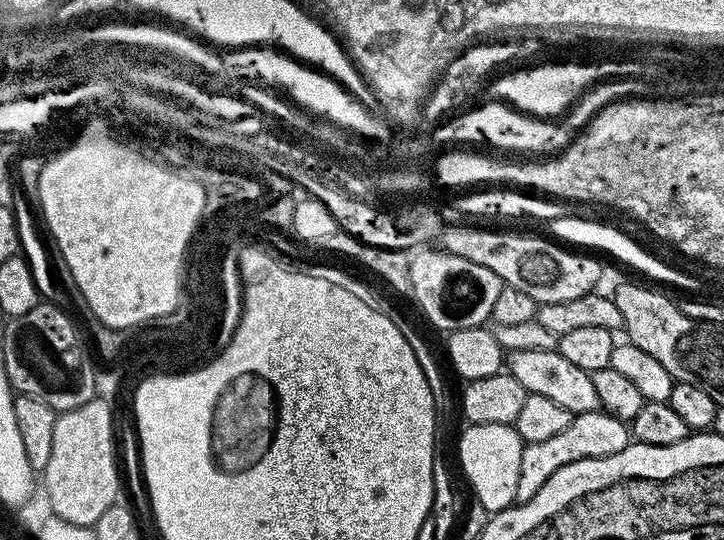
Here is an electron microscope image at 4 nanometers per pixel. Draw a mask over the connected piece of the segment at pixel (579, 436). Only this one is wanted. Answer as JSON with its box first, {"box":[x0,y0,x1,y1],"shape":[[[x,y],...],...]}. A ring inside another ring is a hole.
{"box":[516,410,630,505],"shape":[[[597,410],[595,412],[575,413],[566,426],[554,434],[554,438],[546,438],[546,442],[530,442],[525,444],[522,450],[522,466],[518,466],[518,490],[516,491],[516,504],[521,505],[530,502],[562,466],[573,464],[579,460],[593,460],[610,454],[618,454],[627,448],[630,443],[630,428],[625,421],[612,416],[609,412]]]}

